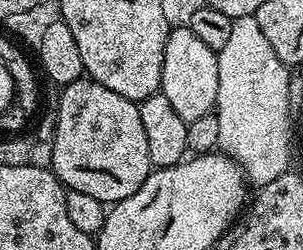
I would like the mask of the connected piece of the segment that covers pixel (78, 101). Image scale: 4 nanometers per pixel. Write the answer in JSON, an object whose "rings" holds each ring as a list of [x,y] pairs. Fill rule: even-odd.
{"rings":[[[86,77],[66,84],[60,91],[63,92],[57,100],[59,116],[50,165],[50,170],[55,172],[59,182],[67,191],[85,193],[104,205],[120,203],[125,197],[137,193],[153,170],[149,161],[149,144],[145,142],[145,128],[141,125],[139,103],[121,97],[121,93],[113,93],[113,89],[105,89],[105,85]]]}

